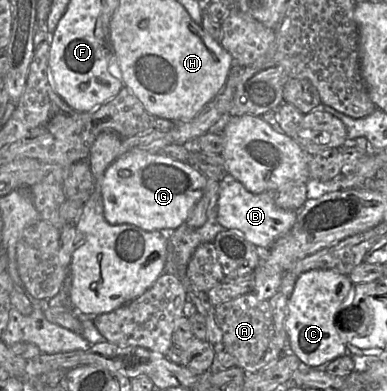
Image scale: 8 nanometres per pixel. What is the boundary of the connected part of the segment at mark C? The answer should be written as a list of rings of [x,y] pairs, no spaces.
[[[313,269],[301,273],[297,279],[292,294],[288,298],[285,329],[289,340],[289,352],[295,354],[302,364],[313,369],[324,369],[325,365],[334,359],[347,354],[347,347],[343,341],[342,331],[335,319],[340,305],[349,300],[354,284],[348,275],[328,269]]]

